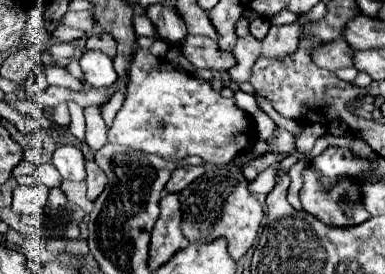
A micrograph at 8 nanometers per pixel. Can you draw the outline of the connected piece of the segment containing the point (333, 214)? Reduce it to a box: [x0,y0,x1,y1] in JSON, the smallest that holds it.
[301,168,369,228]

